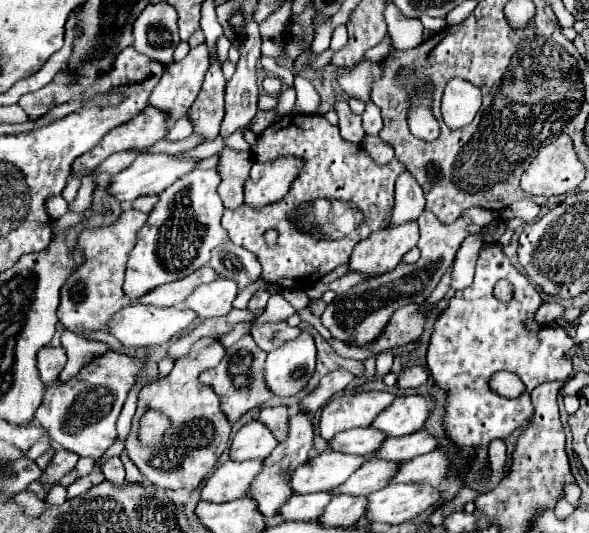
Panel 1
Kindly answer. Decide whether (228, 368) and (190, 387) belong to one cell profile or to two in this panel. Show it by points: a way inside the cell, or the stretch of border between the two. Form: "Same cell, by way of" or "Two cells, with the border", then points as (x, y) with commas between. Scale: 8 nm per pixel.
Two cells, with the border (204, 382), (204, 384), (209, 384), (215, 390), (220, 399), (221, 409), (232, 423)

